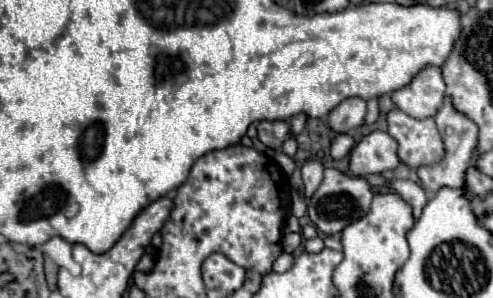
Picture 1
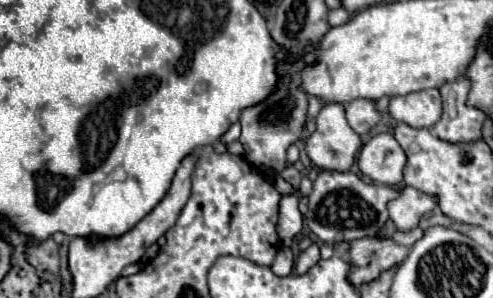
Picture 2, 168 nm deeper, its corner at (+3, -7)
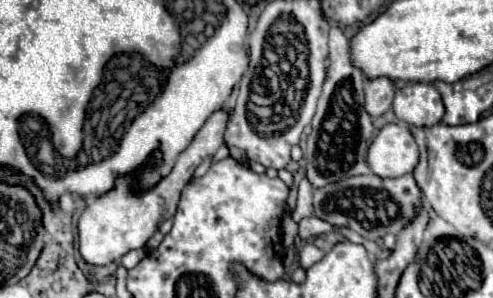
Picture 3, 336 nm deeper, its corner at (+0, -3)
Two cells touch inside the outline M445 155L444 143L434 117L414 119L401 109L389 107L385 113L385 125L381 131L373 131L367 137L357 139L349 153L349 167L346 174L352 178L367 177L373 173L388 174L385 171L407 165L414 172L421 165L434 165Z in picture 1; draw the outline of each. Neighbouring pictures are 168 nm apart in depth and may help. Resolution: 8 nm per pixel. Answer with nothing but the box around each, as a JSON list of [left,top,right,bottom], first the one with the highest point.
[[384,106,445,172],[346,128,401,178]]

